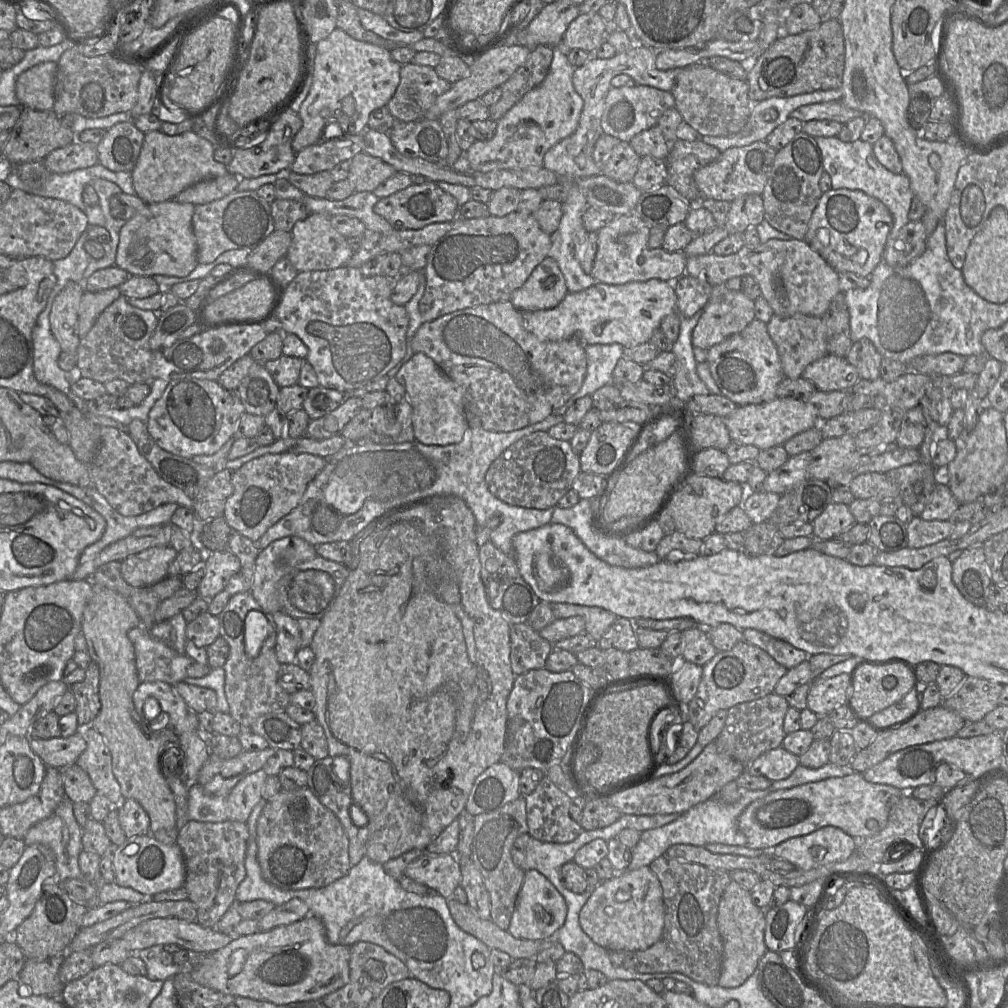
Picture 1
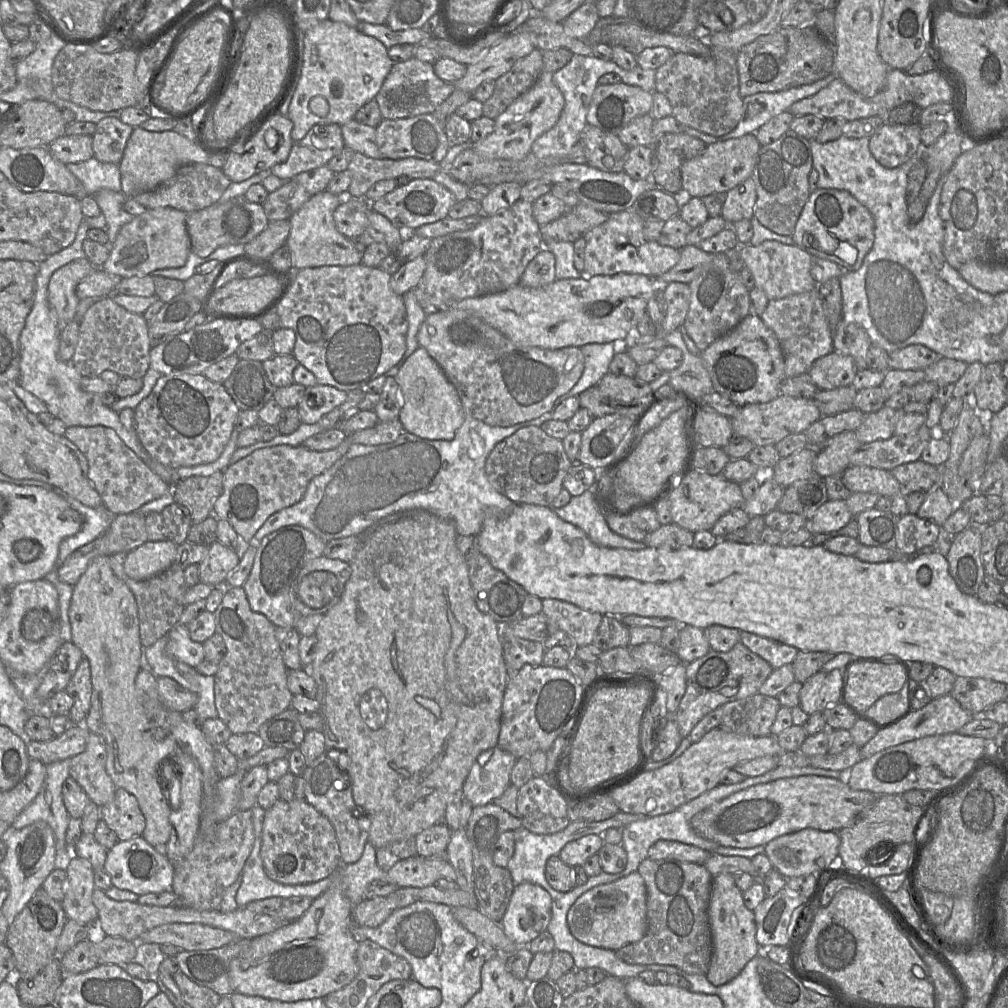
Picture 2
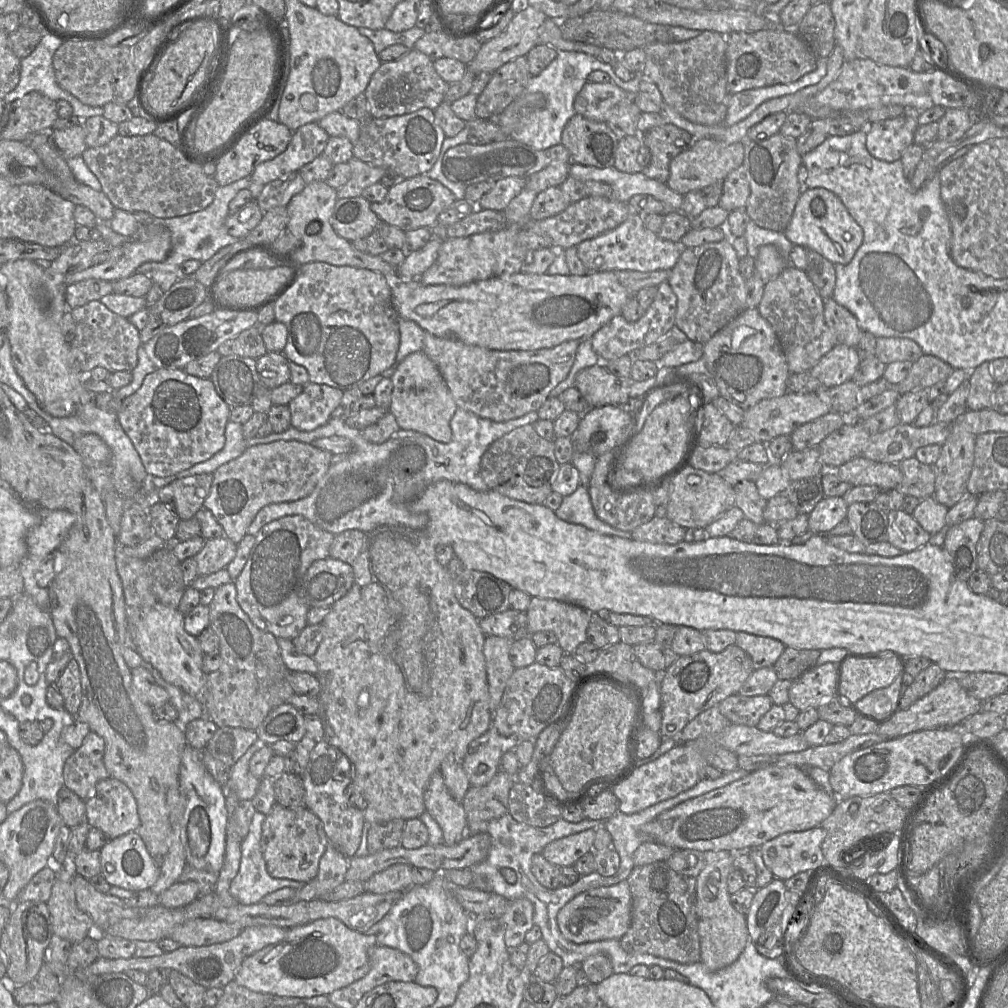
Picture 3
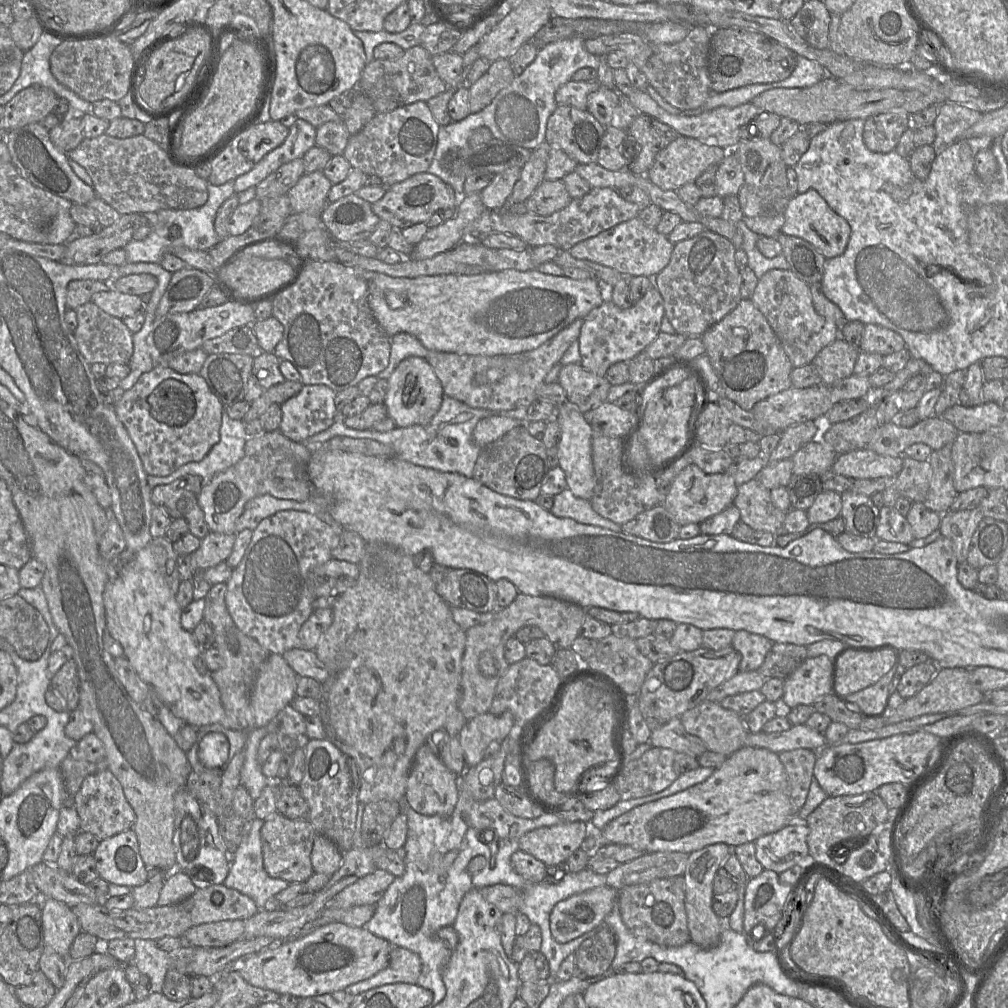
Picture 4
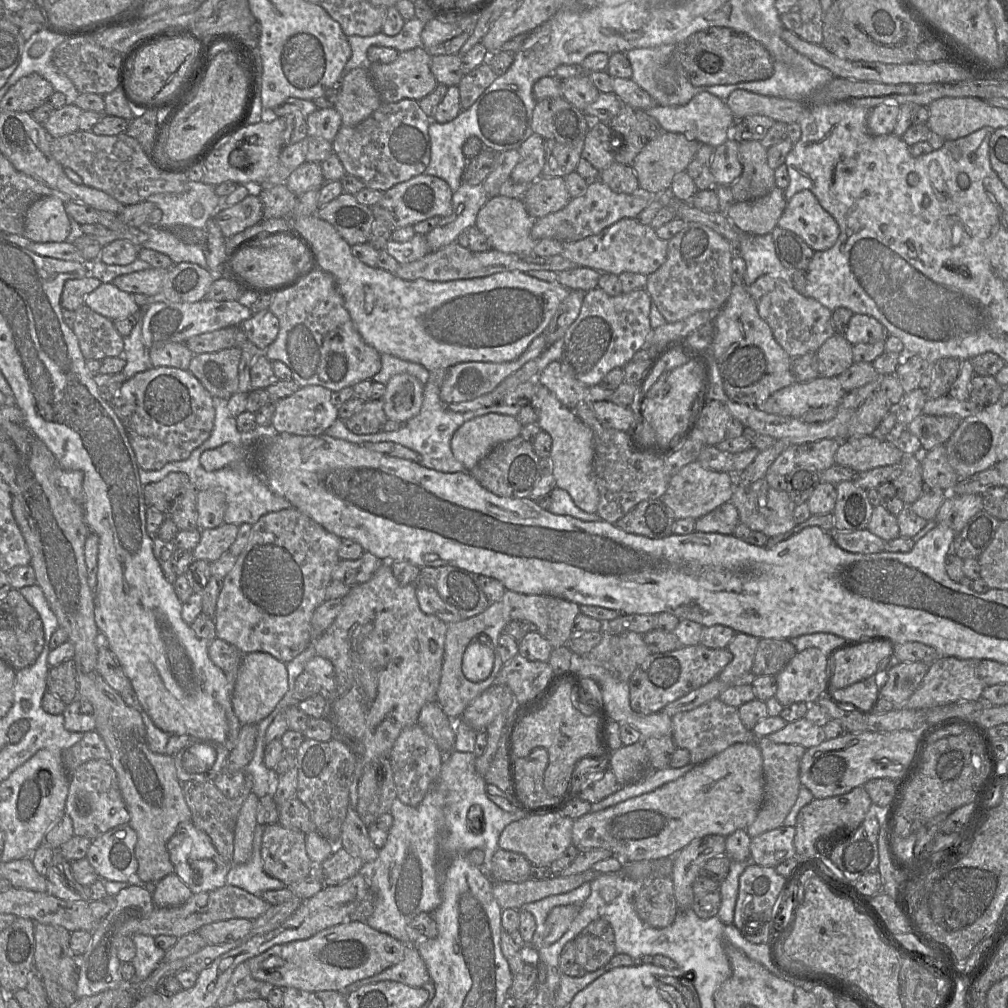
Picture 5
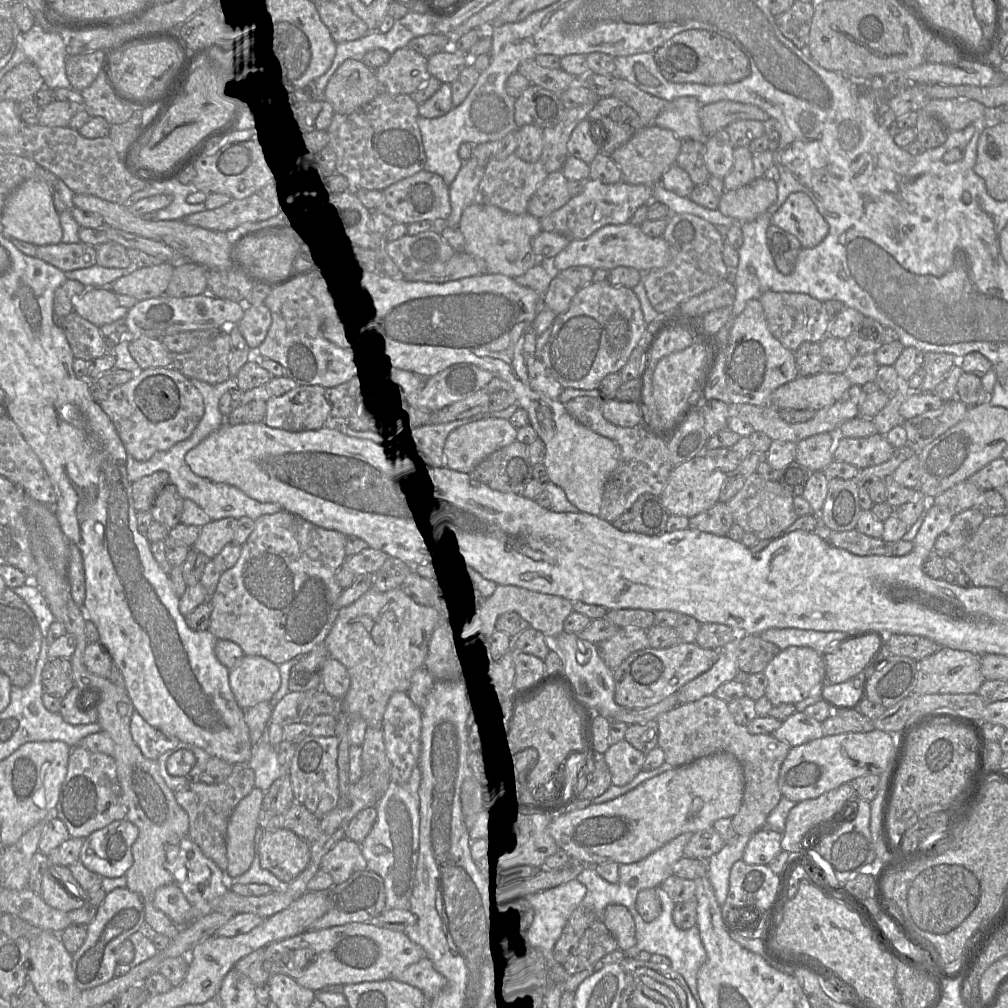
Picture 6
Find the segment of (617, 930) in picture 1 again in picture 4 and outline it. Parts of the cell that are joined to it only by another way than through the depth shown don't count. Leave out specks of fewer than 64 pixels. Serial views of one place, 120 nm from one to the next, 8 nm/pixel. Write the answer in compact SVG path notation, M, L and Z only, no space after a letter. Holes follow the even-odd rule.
M602 886L558 902L550 914L553 938L567 943L602 925L618 902L618 893L615 888Z

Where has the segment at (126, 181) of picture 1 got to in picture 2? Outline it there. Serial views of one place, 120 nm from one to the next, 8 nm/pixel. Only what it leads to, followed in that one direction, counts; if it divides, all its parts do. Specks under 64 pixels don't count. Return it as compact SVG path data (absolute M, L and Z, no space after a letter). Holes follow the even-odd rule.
M92 157L86 161L65 164L66 168L83 184L87 195L101 189L122 191L119 164L105 163Z

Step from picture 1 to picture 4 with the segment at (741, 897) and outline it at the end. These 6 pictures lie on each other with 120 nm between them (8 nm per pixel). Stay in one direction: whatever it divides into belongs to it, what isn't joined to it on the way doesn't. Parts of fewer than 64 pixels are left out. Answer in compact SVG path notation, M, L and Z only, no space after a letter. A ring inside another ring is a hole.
M715 843L700 850L691 852L688 857L686 869L683 873L685 880L685 909L691 942L701 948L716 947L720 936L726 929L730 929L728 918L718 917L712 909L713 879L722 862L733 852L733 848L725 843Z

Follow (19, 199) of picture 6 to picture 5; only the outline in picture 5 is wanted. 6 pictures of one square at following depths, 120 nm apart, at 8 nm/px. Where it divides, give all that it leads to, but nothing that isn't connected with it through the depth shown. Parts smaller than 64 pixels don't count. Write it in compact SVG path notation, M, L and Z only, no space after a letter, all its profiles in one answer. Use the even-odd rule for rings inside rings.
M41 197L26 212L23 235L32 242L65 242L70 230L65 204L56 197Z

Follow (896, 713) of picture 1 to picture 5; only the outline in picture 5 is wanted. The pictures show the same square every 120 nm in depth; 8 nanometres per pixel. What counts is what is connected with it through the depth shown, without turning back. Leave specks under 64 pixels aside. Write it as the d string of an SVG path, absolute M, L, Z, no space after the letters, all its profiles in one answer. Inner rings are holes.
M880 670L872 676L842 689L835 689L833 697L841 704L851 704L856 708L869 711L873 708L883 685Z

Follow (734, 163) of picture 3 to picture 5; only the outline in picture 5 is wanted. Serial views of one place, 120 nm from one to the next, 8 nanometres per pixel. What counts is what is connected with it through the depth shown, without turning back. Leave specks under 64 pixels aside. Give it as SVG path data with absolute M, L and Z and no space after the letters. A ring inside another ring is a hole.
M662 131L643 147L631 164L637 176L640 191L651 196L670 193L673 177L677 173L686 171L700 146L701 143L682 133Z

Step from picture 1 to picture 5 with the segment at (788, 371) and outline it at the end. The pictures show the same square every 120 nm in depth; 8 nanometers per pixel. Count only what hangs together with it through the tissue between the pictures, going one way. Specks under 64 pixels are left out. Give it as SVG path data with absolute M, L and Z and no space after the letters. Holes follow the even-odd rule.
M770 275L760 276L747 287L755 300L760 317L769 325L777 343L792 357L816 353L835 334L832 311L816 299L805 297L784 280Z

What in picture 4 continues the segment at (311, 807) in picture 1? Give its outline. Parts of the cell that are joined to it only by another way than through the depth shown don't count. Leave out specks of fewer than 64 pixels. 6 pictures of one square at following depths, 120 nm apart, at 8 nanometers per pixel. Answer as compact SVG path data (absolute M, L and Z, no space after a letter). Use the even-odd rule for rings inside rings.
M279 812L264 821L261 829L261 845L265 871L275 879L289 883L305 883L314 873L311 851L317 831L306 819L289 819Z

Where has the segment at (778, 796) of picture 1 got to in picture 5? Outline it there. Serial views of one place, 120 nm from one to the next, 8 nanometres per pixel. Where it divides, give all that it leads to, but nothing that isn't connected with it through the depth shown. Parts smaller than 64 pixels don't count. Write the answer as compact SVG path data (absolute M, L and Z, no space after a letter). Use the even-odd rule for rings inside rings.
M735 743L654 791L573 819L572 845L579 851L595 848L609 850L623 861L674 857L696 838L712 834L726 837L738 829L746 829L755 820L763 795L764 774L760 749L754 743Z

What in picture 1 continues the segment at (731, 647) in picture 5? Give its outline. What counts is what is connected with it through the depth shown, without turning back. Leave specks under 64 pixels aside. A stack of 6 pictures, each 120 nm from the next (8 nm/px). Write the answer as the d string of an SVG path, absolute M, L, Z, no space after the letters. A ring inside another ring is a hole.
M753 628L743 630L743 640L766 651L788 670L807 660L809 655L786 641L774 638Z

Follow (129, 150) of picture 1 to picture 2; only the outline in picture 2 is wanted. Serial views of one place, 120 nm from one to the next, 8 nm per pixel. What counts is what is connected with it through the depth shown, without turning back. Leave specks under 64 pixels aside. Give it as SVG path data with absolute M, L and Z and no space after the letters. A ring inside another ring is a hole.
M116 117L100 120L92 135L93 157L101 162L119 164L133 129Z

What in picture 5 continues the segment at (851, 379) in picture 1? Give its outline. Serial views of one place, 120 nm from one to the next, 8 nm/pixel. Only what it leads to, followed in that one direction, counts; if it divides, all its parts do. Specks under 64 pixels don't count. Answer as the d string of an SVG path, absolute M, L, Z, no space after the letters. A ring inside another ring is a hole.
M834 334L816 351L819 375L838 377L853 363L852 346L843 335Z

